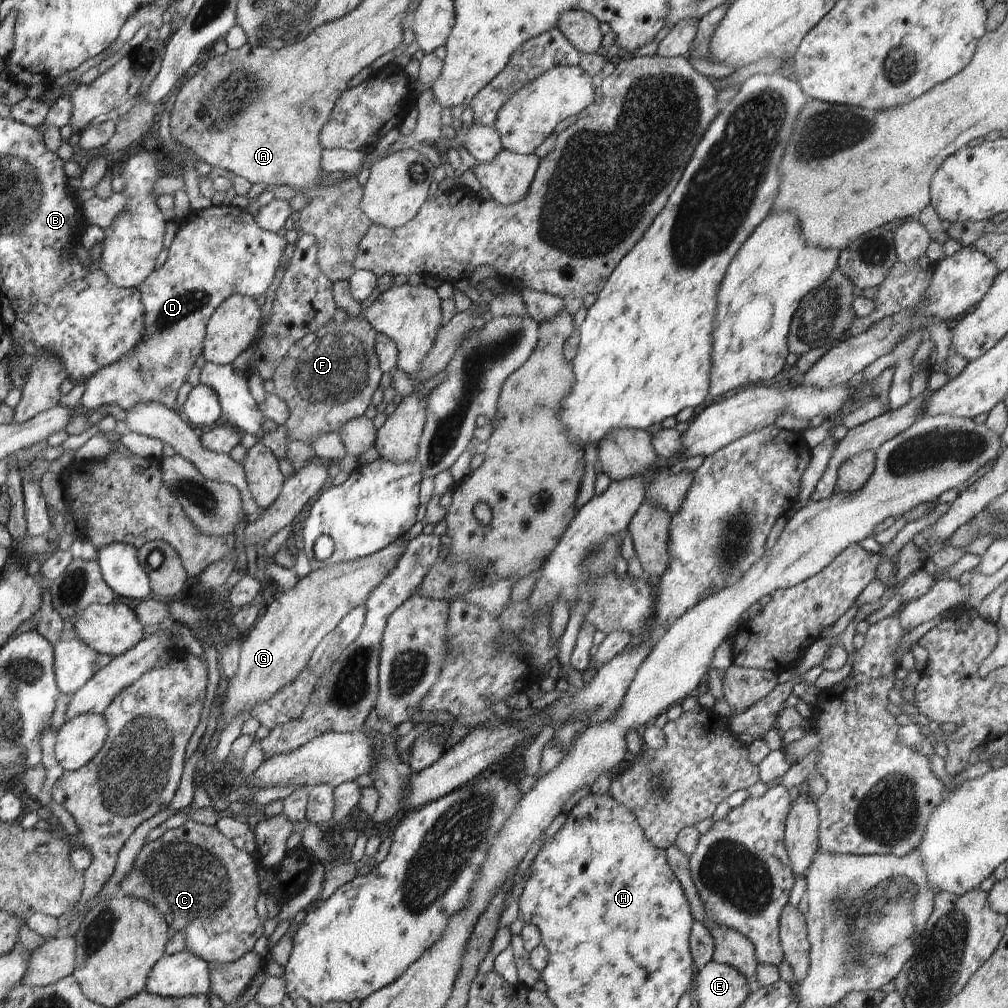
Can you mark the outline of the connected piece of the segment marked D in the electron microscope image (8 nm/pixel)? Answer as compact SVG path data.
M226 202L191 211L182 218L169 247L167 261L158 269L154 269L138 286L145 310L143 339L128 356L113 365L102 367L84 382L86 389L80 400L82 406L90 413L107 404L118 404L120 408L130 411L138 403L155 402L174 411L178 389L186 382L189 370L202 353L206 325L212 313L233 294L246 295L254 300L265 294L274 280L274 273L279 267L286 245L285 237L260 228L246 209Z

